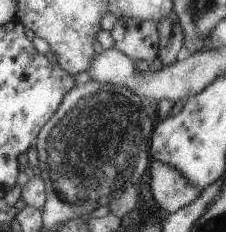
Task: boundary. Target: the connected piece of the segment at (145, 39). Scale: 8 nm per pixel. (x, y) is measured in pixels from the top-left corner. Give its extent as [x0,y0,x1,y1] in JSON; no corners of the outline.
[110,17,158,64]

